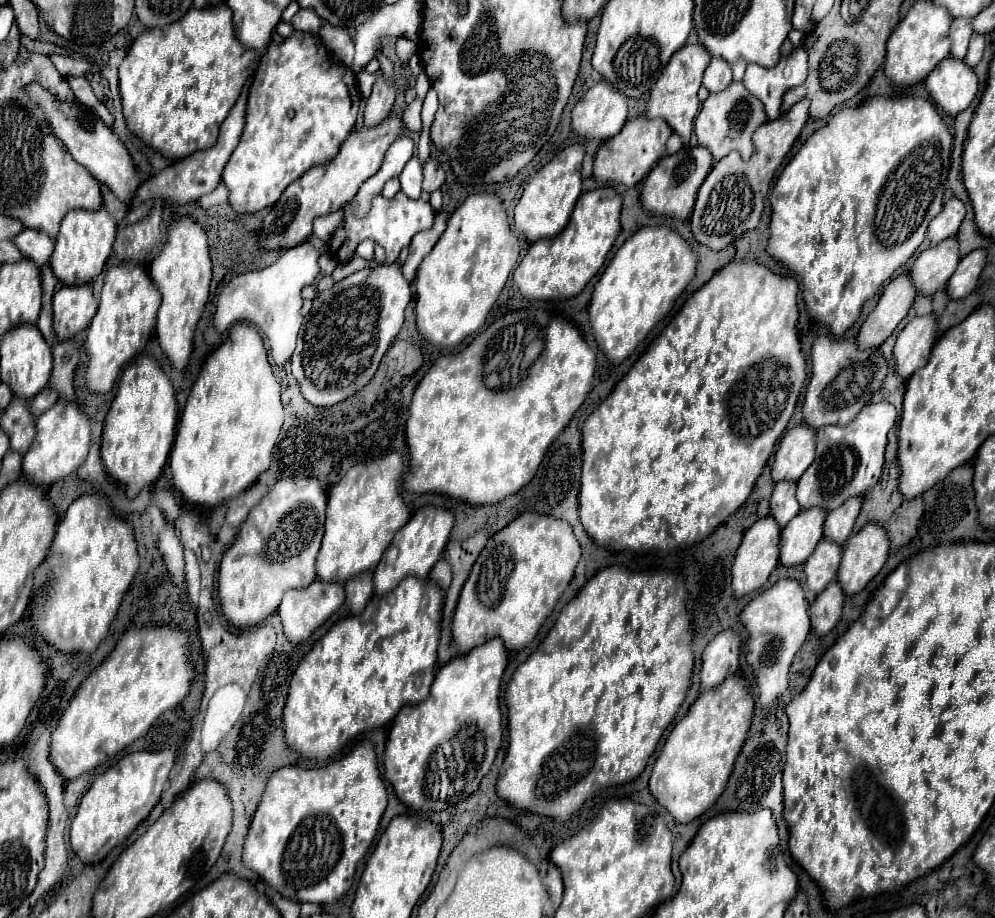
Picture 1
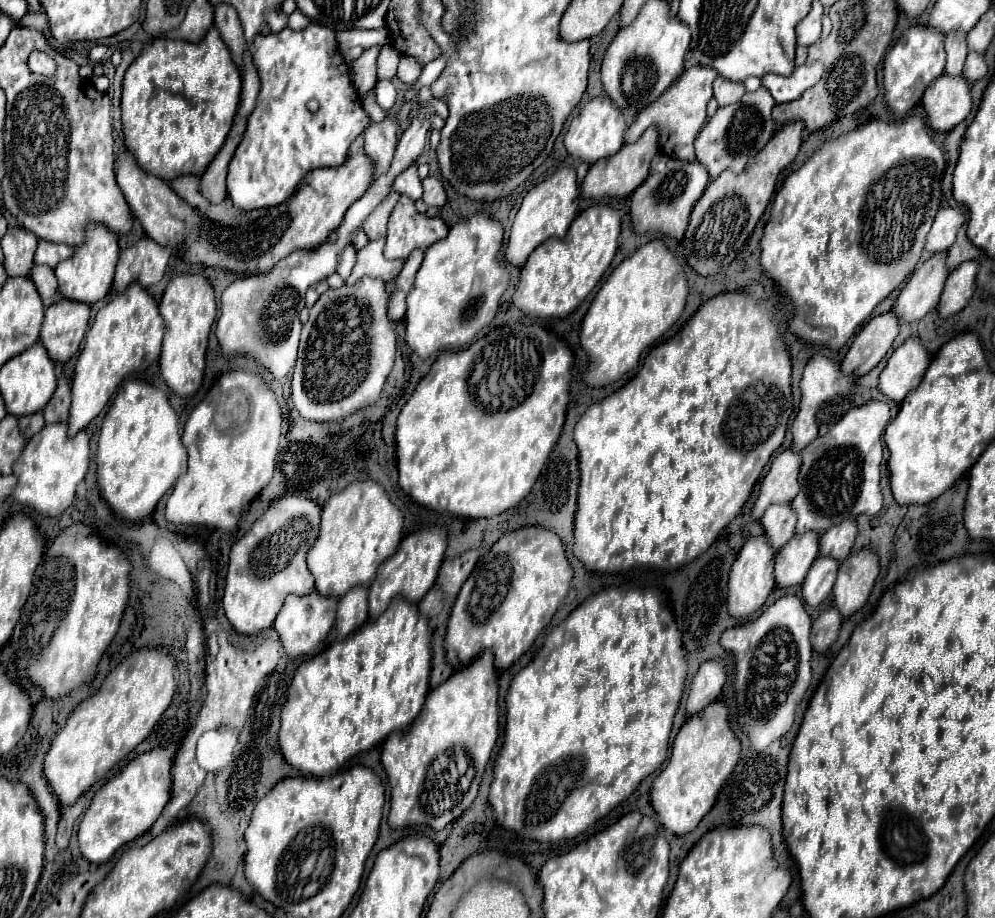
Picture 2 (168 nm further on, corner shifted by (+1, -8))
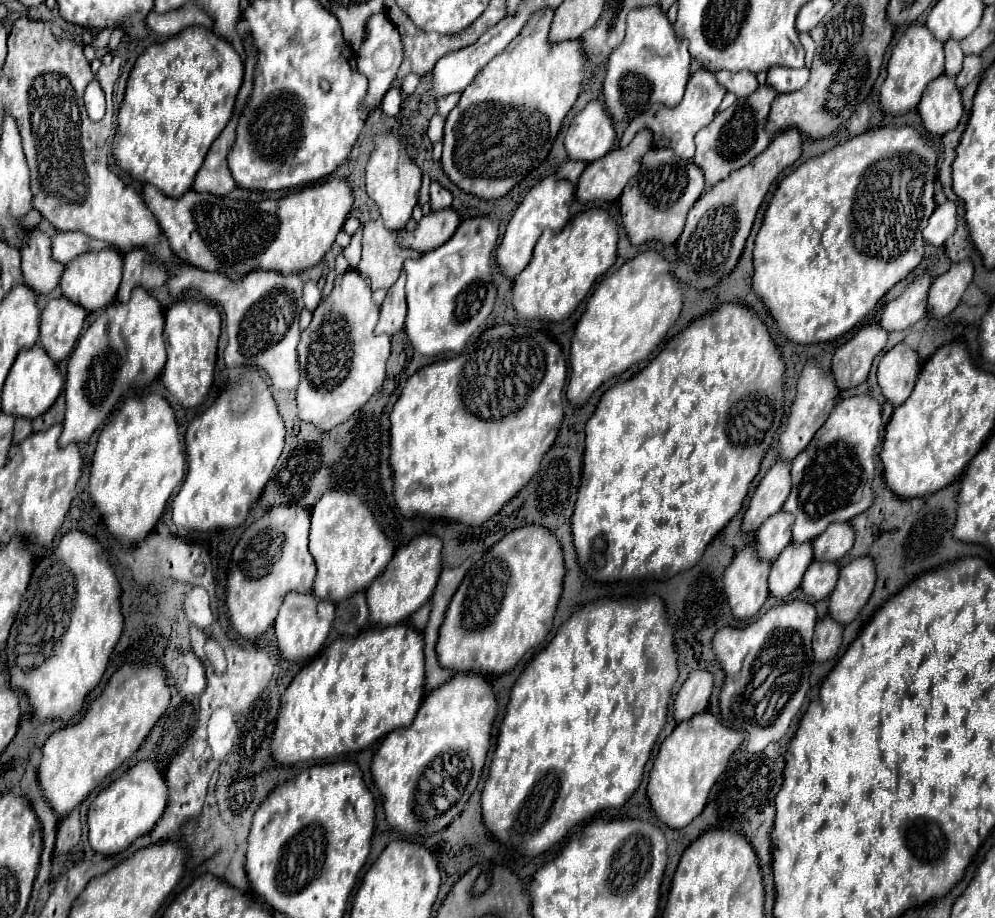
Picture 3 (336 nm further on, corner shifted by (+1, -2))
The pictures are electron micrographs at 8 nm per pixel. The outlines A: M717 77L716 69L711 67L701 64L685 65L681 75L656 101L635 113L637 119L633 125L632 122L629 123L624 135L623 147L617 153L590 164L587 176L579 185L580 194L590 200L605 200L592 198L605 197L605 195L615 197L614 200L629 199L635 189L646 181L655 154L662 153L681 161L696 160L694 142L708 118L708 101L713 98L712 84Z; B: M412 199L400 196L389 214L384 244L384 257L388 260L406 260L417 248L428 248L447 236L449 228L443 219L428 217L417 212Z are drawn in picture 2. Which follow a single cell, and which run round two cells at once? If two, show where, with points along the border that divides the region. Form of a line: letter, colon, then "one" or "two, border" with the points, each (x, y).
A: two, border (624, 144), (635, 140), (652, 125), (658, 133), (657, 144), (660, 152)
B: one

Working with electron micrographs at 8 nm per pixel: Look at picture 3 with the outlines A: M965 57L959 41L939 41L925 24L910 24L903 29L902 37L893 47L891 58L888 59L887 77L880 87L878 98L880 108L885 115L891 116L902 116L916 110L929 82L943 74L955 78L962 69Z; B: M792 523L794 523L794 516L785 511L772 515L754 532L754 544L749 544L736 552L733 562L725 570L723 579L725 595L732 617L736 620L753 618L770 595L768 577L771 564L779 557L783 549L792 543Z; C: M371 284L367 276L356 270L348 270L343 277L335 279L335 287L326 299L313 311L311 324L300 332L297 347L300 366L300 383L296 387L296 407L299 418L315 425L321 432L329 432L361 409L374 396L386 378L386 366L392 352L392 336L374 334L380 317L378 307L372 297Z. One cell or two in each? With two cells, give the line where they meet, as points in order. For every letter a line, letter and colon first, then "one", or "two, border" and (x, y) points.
A: two, border (944, 42), (944, 58), (944, 73)
B: two, border (754, 544), (756, 553), (761, 558), (771, 562)
C: one

